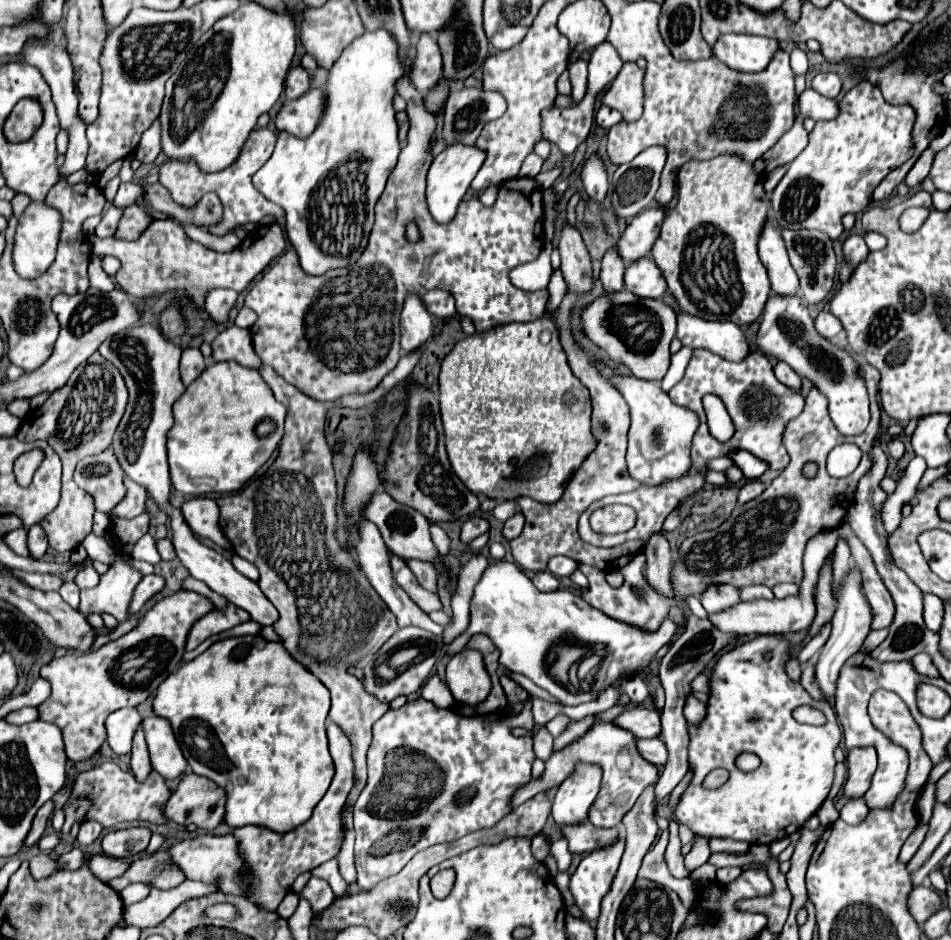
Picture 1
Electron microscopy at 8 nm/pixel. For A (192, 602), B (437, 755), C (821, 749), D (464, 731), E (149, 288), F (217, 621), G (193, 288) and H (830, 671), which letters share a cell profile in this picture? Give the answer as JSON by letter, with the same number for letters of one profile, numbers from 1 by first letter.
{"A":1,"B":2,"C":3,"D":2,"E":4,"F":5,"G":4,"H":6}

